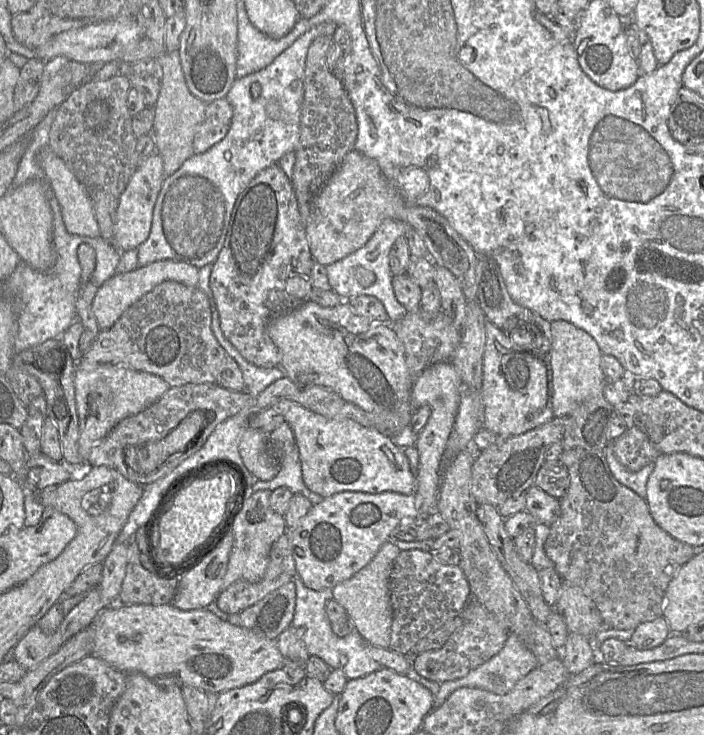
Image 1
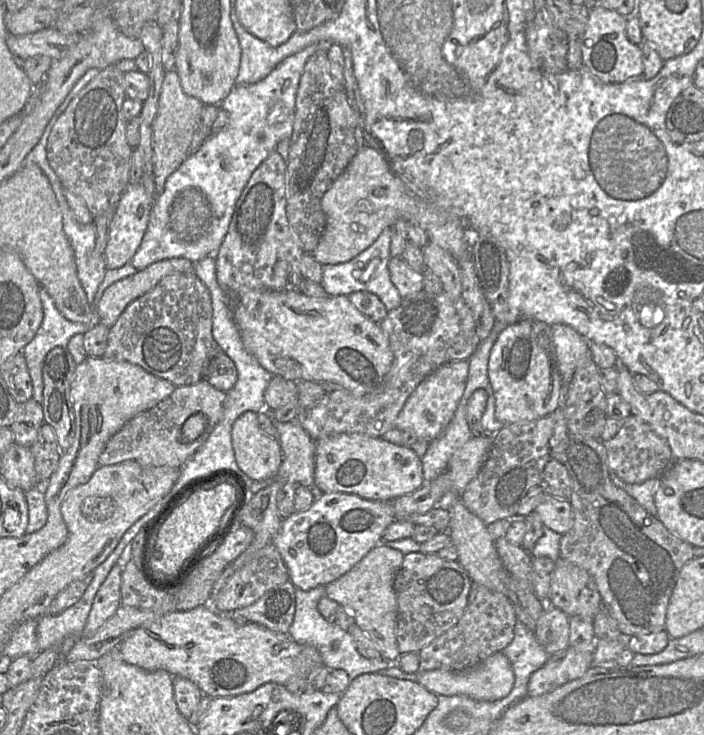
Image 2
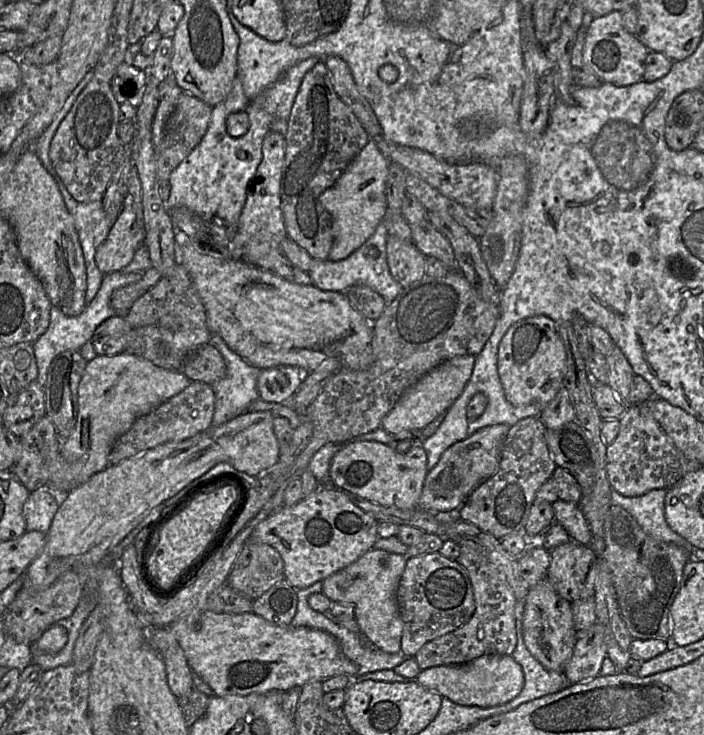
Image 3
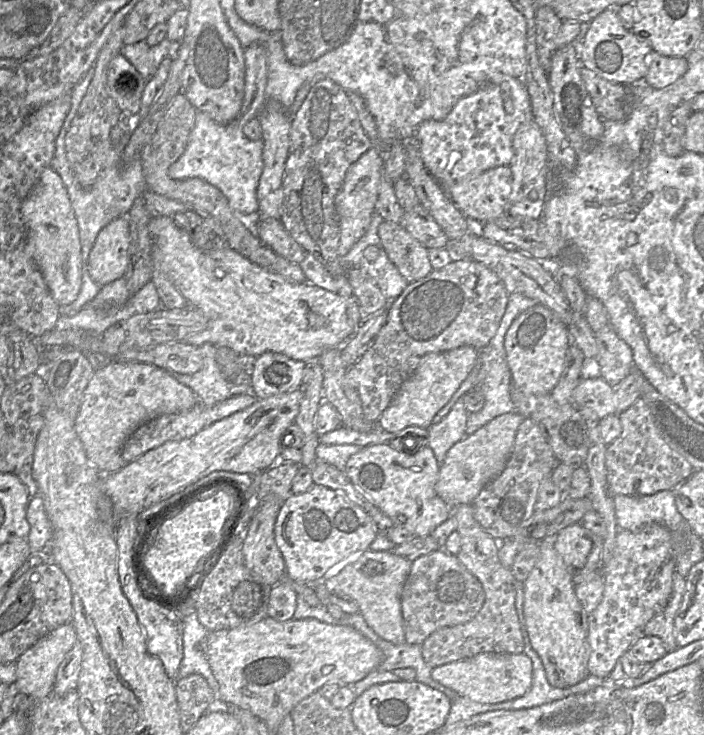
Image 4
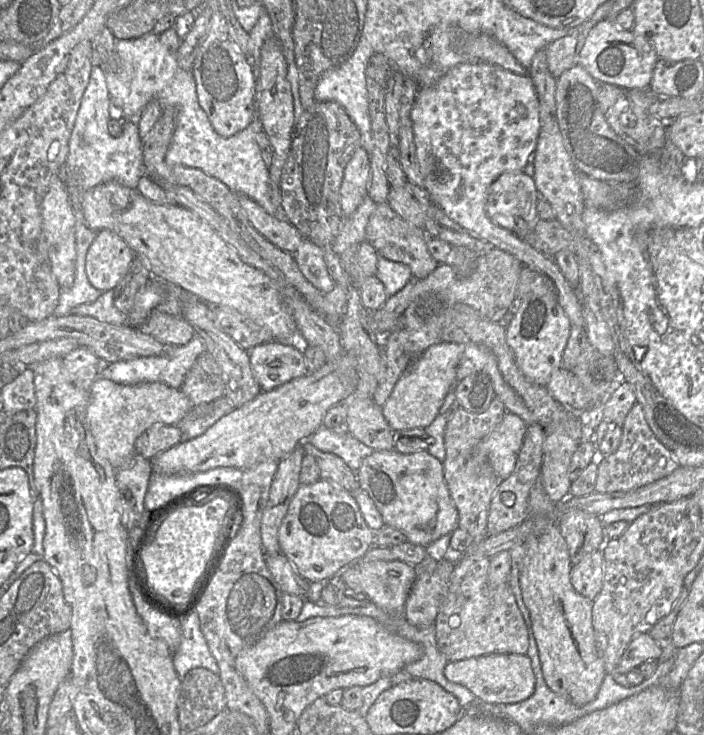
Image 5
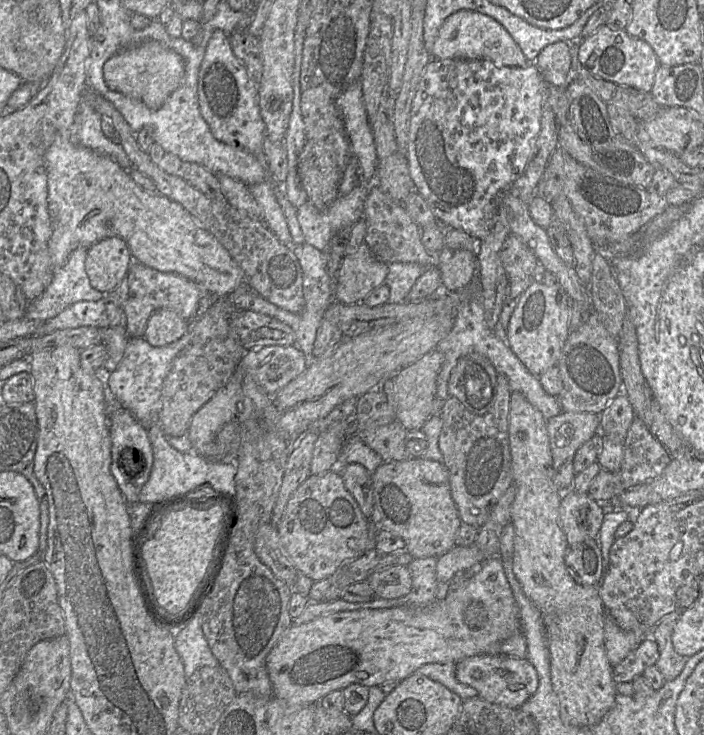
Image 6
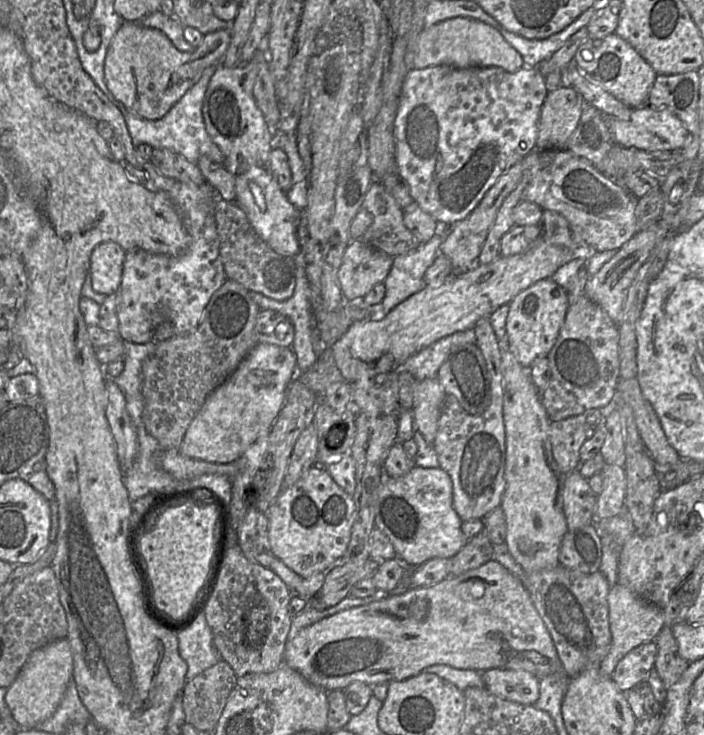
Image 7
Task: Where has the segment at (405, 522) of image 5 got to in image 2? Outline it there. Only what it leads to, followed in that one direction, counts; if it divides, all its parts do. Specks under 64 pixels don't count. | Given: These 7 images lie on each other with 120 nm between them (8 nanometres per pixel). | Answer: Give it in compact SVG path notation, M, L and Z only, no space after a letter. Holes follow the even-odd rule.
M342 433L315 442L314 481L323 493L343 492L388 501L408 495L424 482L422 459L410 448L362 433Z

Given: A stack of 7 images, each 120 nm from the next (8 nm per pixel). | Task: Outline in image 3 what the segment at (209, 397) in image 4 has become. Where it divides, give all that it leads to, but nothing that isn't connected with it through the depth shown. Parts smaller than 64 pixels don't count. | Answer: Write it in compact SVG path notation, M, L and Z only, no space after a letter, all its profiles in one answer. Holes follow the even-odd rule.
M212 333L209 343L221 353L226 363L224 378L211 385L215 394L215 409L211 426L217 427L247 412L250 404L259 398L257 379L262 369L249 364L232 351L218 334Z

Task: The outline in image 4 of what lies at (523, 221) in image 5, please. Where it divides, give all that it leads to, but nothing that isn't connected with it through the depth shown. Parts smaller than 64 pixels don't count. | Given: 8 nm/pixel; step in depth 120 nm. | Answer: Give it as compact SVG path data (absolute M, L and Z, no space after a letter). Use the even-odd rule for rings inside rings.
M499 166L470 175L445 189L448 197L464 217L475 222L487 222L508 215L512 193L512 172L509 166Z

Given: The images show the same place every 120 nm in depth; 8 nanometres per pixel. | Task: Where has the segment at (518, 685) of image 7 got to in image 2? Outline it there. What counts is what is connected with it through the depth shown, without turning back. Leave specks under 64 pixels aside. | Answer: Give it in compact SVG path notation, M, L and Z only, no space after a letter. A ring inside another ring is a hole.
M502 652L491 655L482 663L470 669L462 671L436 669L418 672L417 674L417 682L436 695L463 695L477 701L500 700L511 692L515 683L512 664Z

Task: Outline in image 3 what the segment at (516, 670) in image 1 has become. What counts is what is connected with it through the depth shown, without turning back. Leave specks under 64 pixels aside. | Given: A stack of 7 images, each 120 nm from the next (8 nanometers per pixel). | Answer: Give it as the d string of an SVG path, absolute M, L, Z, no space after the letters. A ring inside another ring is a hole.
M518 600L515 604L517 645L512 654L523 669L524 686L522 691L509 703L498 705L509 705L509 708L513 708L513 710L523 703L557 693L570 685L563 672L546 670L527 649L523 637L524 604L525 601Z

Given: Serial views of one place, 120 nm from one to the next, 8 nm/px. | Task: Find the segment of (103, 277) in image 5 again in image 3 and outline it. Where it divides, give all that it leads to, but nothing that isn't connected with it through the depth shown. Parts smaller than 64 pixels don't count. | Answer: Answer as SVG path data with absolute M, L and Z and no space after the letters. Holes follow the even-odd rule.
M127 195L122 210L106 239L95 253L95 263L104 274L121 271L131 261L145 238L144 218L139 220Z

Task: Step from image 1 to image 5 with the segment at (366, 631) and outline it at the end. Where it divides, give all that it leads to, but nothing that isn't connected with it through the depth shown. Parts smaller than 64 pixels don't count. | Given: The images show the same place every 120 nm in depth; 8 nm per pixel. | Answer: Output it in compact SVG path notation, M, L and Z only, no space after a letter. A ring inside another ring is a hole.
M357 561L339 570L333 578L339 578L357 592L364 592L369 602L389 615L403 615L411 587L416 579L415 567L402 561Z

